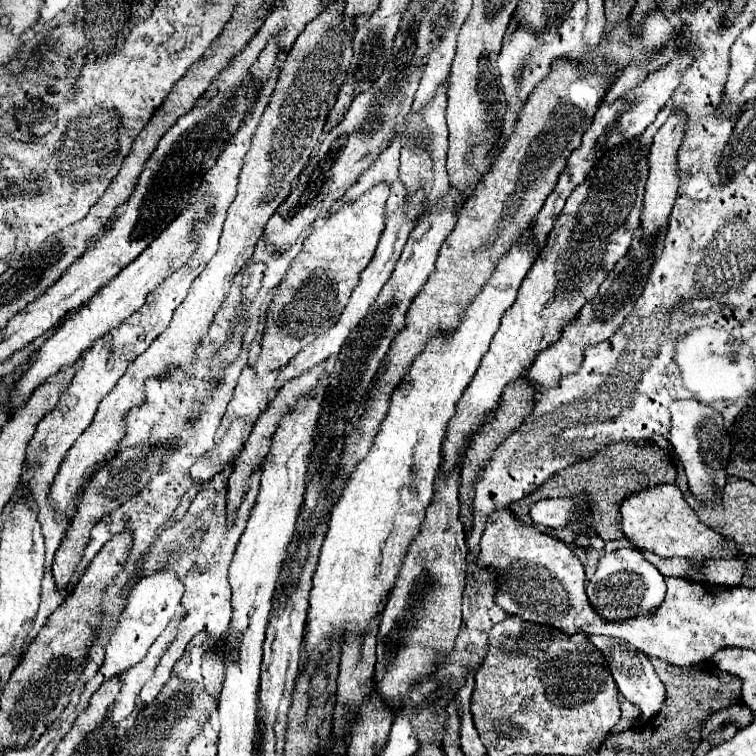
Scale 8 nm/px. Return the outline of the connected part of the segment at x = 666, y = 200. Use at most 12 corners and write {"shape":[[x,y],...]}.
{"shape":[[672,111],[654,135],[642,237],[666,229],[678,191],[686,113]]}

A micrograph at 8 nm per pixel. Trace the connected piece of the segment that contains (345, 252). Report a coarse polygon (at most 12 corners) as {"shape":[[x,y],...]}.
{"shape":[[388,183],[306,235],[266,309],[260,353],[334,327],[384,231]]}

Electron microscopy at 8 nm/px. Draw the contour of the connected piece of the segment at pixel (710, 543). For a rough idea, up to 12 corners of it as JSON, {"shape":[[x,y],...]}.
{"shape":[[676,485],[626,497],[620,529],[660,557],[732,559]]}

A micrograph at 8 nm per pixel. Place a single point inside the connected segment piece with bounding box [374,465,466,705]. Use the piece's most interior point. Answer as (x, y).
(422, 617)

